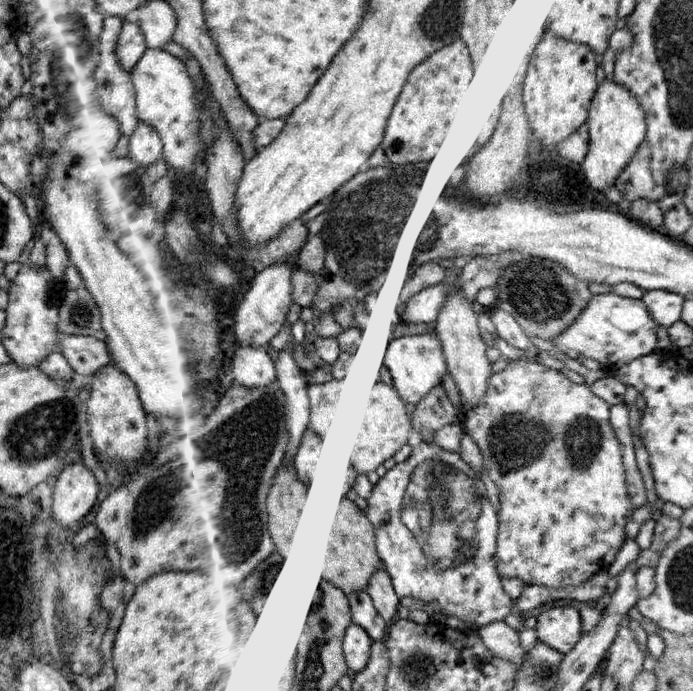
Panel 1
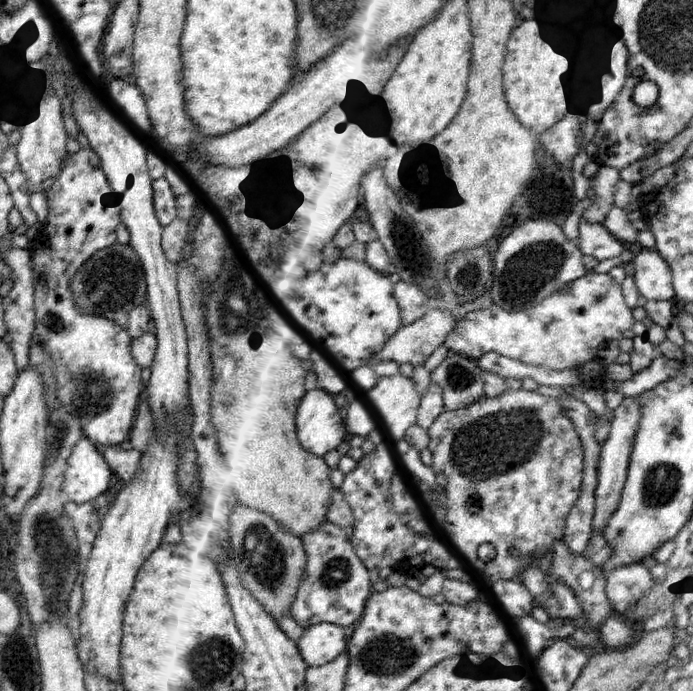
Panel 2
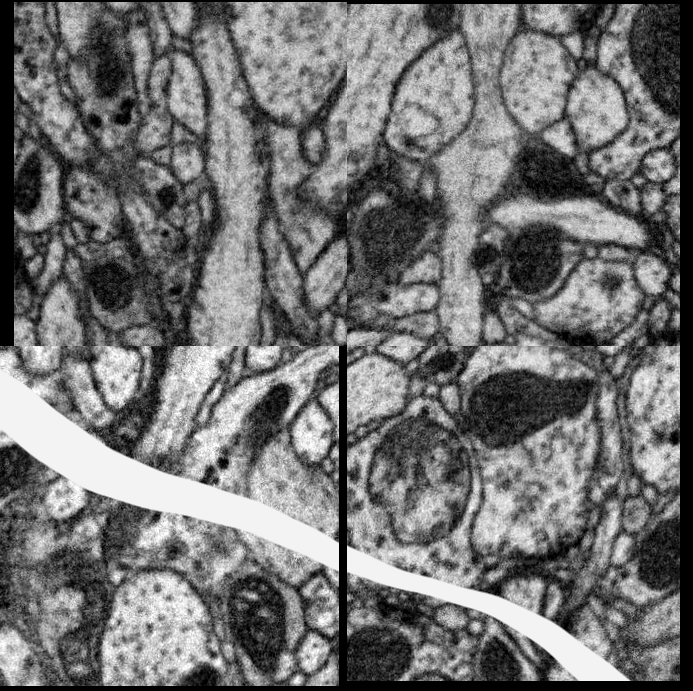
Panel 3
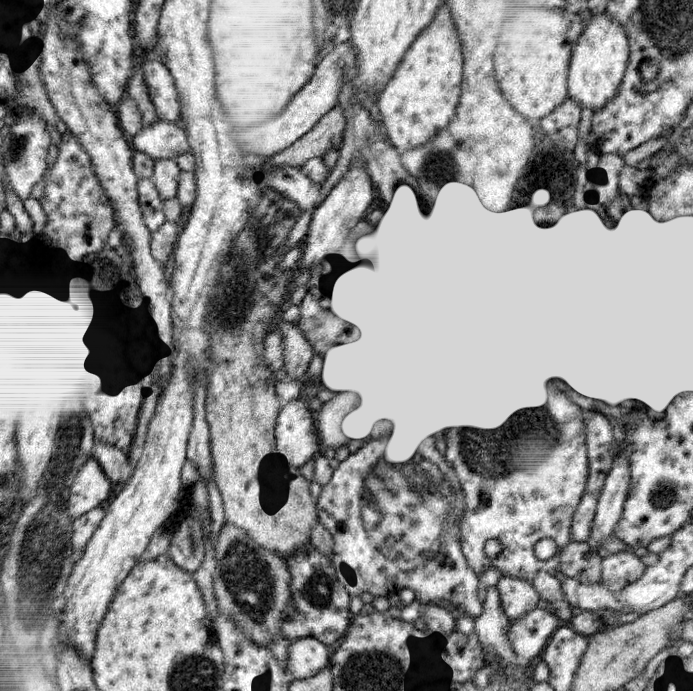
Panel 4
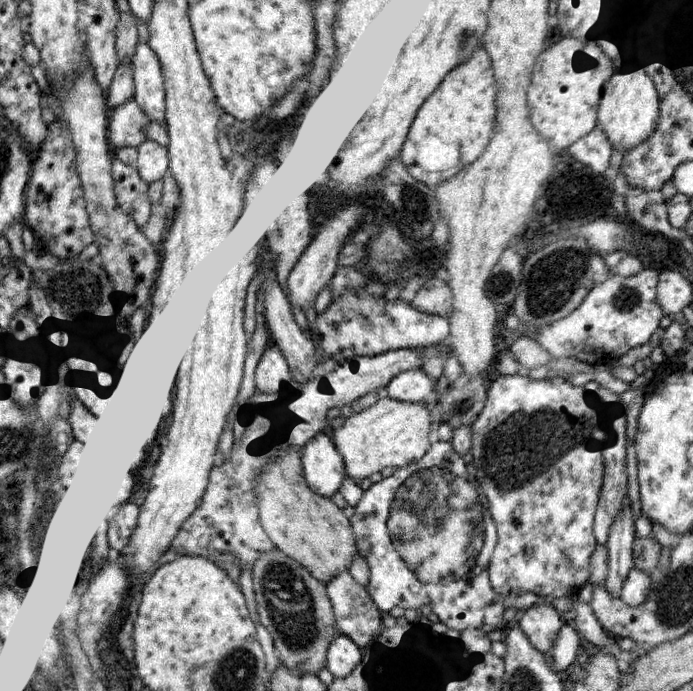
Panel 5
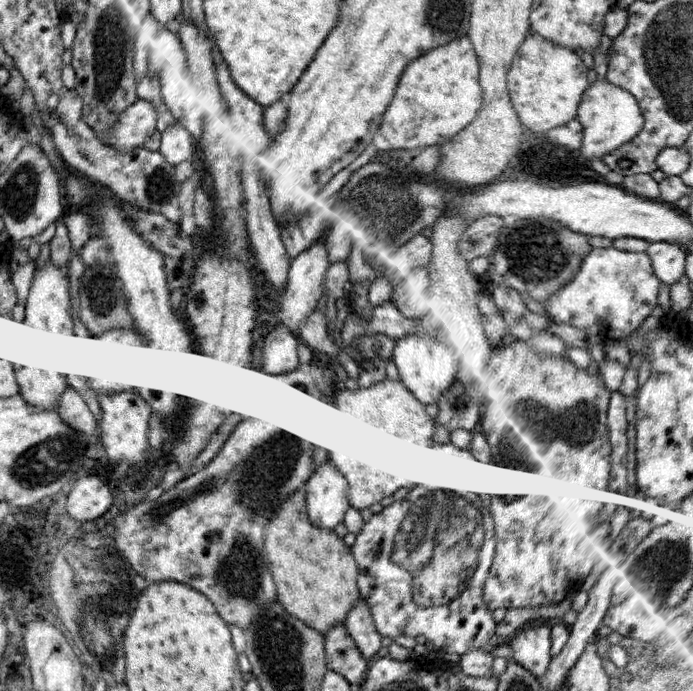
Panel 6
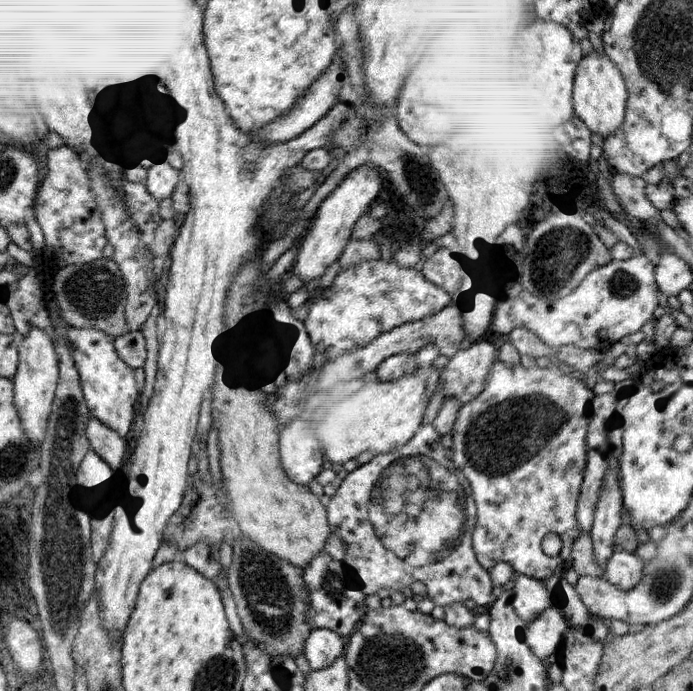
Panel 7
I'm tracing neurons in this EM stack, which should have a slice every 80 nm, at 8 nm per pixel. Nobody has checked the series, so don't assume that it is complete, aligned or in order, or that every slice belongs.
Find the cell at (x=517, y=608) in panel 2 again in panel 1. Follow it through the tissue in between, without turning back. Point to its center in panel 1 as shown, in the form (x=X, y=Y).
(x=561, y=627)

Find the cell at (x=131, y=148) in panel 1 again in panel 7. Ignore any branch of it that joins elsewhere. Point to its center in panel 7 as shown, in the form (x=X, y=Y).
(x=163, y=179)

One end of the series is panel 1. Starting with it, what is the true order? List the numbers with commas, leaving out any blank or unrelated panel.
1, 6, 3, 5, 7, 4, 2

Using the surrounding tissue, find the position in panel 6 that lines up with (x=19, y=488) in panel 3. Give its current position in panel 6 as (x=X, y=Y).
(x=45, y=484)

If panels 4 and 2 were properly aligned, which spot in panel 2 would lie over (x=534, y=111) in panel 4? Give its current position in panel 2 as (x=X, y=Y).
(x=537, y=126)

